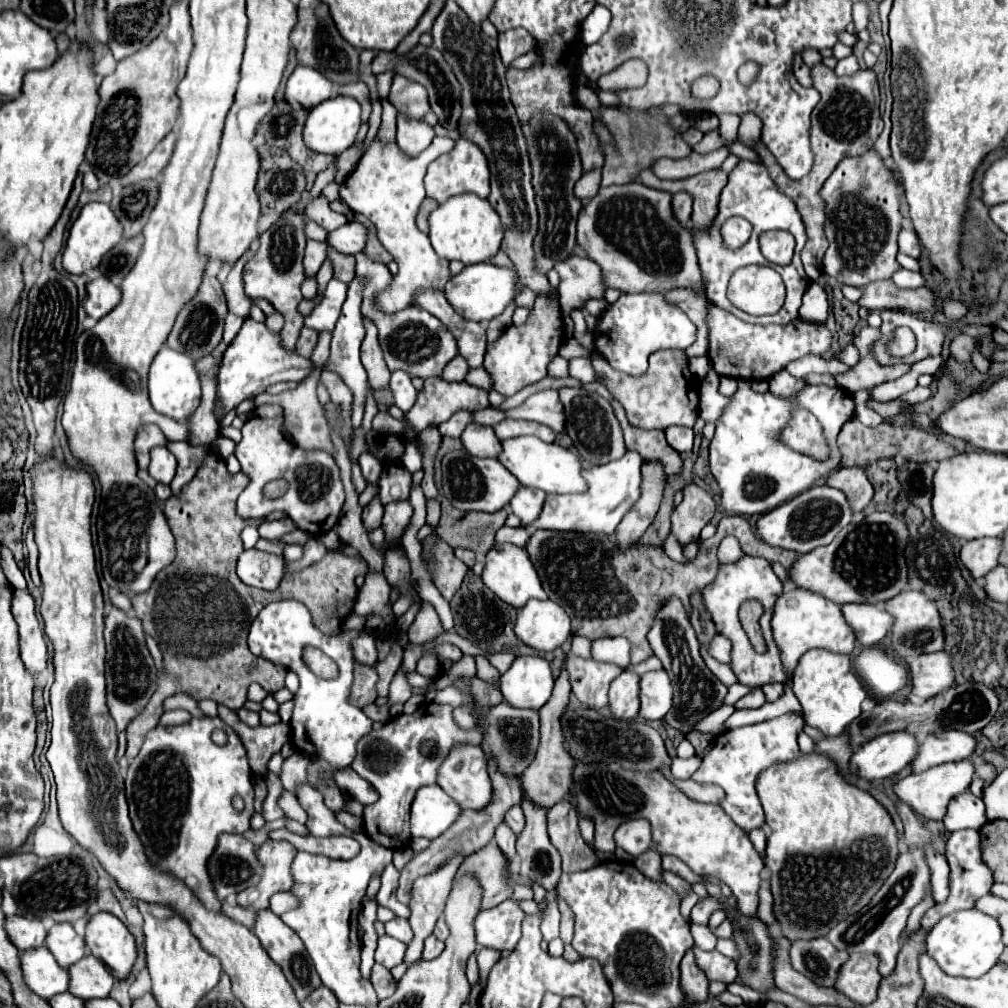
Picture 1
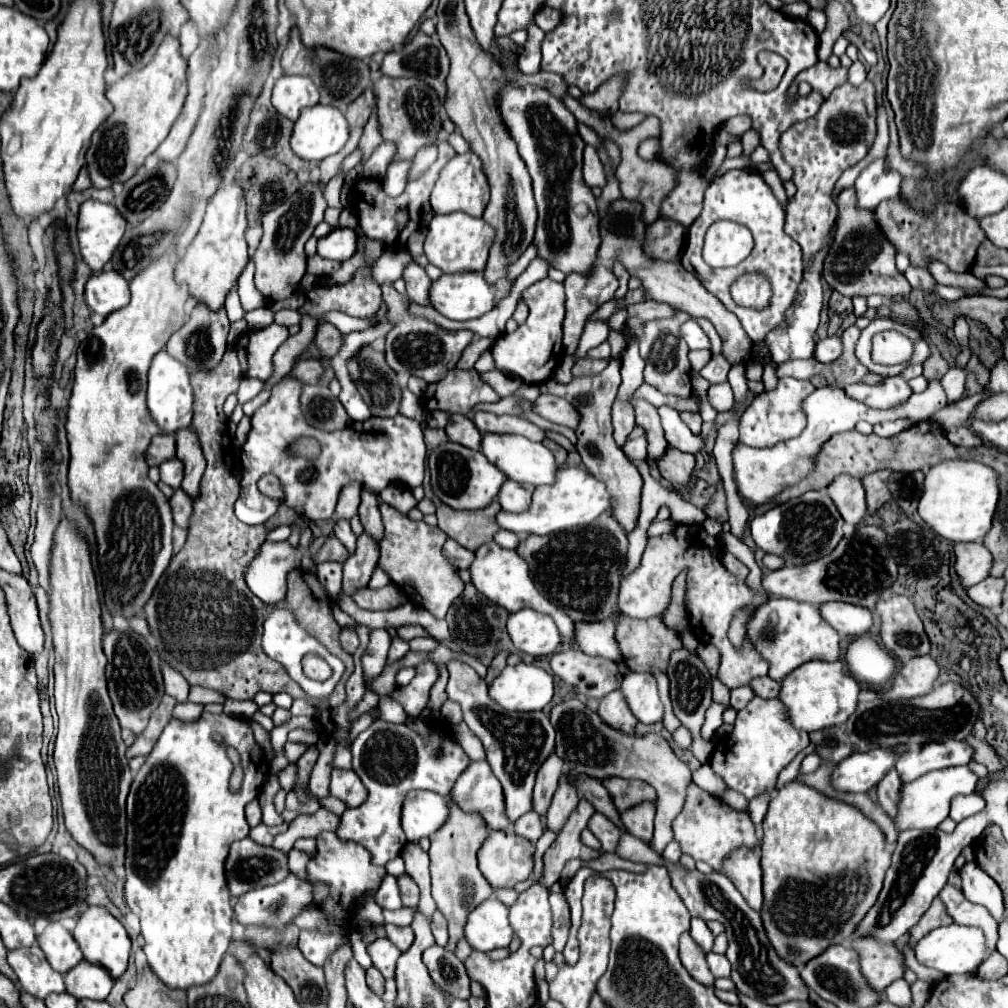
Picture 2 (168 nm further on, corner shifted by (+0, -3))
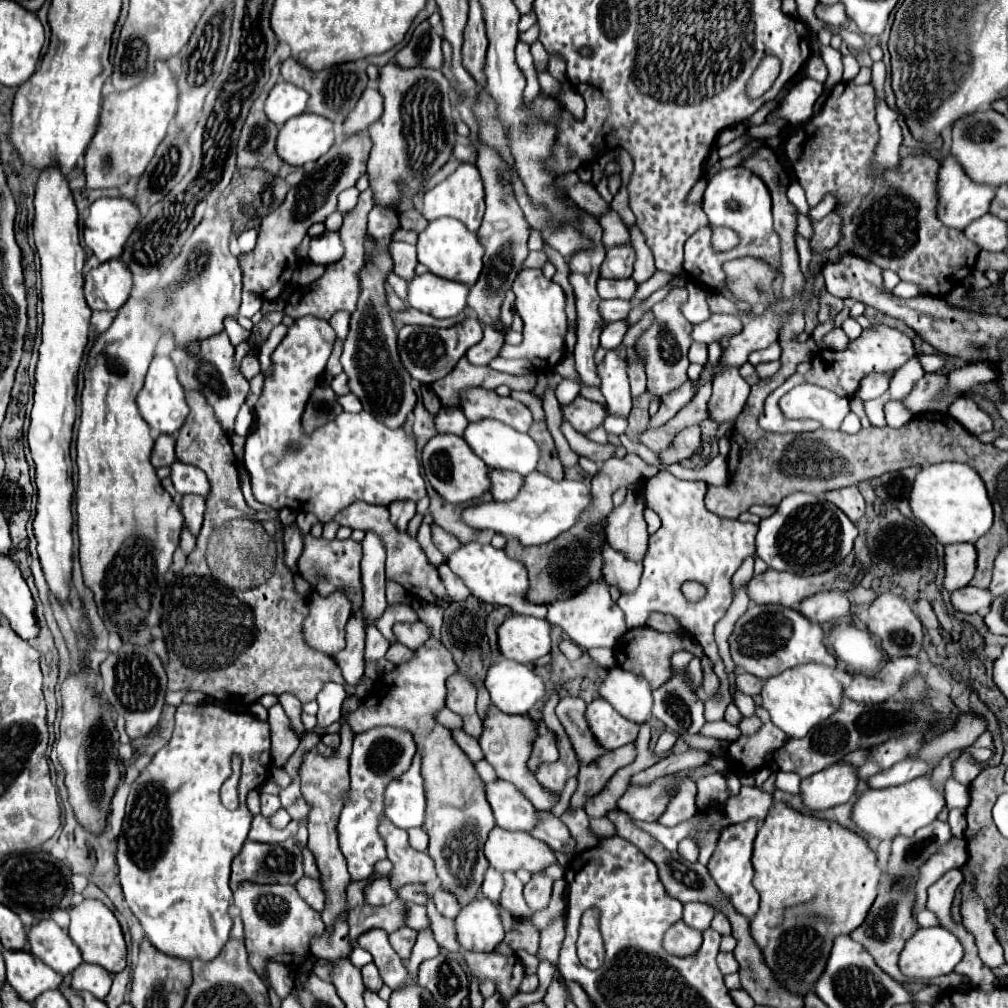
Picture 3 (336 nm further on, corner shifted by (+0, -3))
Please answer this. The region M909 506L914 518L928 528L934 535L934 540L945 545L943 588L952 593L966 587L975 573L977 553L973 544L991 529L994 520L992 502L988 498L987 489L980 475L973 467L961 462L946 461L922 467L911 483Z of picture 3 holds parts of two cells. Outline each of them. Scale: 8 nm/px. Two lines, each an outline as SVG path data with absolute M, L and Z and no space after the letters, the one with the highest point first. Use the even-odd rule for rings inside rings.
M940 462L921 468L911 483L909 506L914 518L921 521L934 540L942 545L974 544L991 529L994 512L987 489L977 471L961 462Z
M955 543L944 547L943 588L949 593L966 587L974 577L977 553L973 544Z

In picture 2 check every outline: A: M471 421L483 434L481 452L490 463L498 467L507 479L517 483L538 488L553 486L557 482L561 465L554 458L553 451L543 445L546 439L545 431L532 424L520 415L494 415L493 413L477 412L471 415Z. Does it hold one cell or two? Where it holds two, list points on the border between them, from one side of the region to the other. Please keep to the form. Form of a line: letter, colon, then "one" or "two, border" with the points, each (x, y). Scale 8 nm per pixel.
A: two, border (483, 434), (515, 433), (542, 442)

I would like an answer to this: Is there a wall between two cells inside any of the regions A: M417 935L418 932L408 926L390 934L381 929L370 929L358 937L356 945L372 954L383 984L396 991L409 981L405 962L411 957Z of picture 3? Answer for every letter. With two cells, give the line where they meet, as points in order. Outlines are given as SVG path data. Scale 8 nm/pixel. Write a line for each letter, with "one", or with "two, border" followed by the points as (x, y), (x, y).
A: two, border (389, 934), (388, 939), (393, 950), (405, 961)

